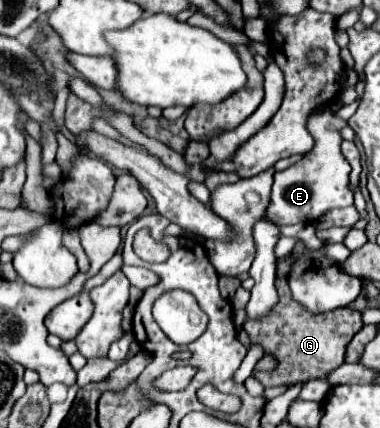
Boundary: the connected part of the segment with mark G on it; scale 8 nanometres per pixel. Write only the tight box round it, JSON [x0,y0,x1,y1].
[244,280,362,386]

